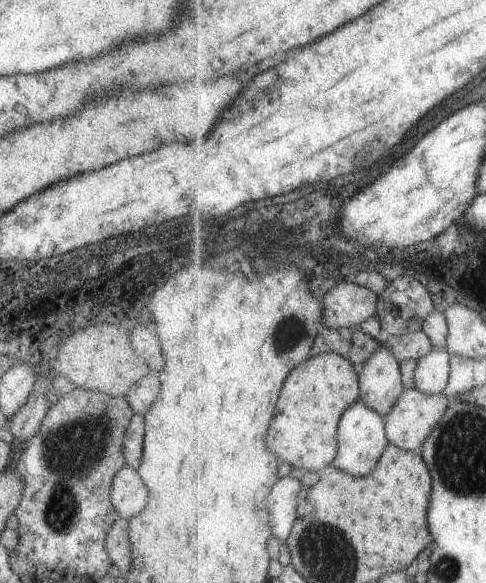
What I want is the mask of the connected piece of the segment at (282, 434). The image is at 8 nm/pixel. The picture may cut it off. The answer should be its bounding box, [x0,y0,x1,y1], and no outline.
[267,350,361,472]

